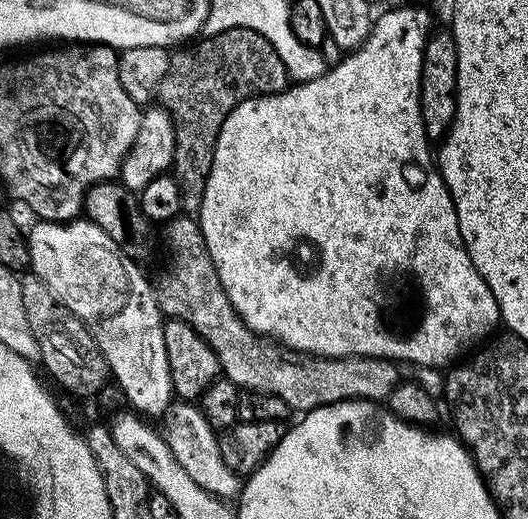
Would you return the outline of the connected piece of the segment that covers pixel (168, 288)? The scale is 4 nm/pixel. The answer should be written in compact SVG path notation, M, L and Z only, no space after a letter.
M180 216L172 218L170 222L166 223L163 238L167 241L167 254L171 259L167 262L167 271L160 276L159 282L157 281L157 297L159 299L159 308L163 311L167 318L176 318L185 324L189 324L189 328L193 328L193 332L197 332L197 336L201 336L201 340L205 340L205 344L209 344L209 348L213 348L213 352L219 361L219 369L222 377L229 379L234 386L238 386L240 391L256 390L257 392L269 392L273 396L281 396L281 400L285 400L285 404L289 404L292 412L306 412L309 410L316 410L322 406L329 404L337 404L338 402L373 402L376 404L382 403L391 393L393 388L399 385L401 375L399 375L400 367L396 365L392 359L389 358L362 358L361 356L353 356L352 358L316 358L314 354L302 354L300 350L291 350L285 345L280 345L273 338L264 338L261 334L255 334L243 322L243 317L238 314L233 308L233 304L229 300L229 296L225 292L225 288L221 284L221 280L217 276L217 268L213 264L213 260L209 256L209 248L205 244L205 236L201 232L198 221L191 216Z

